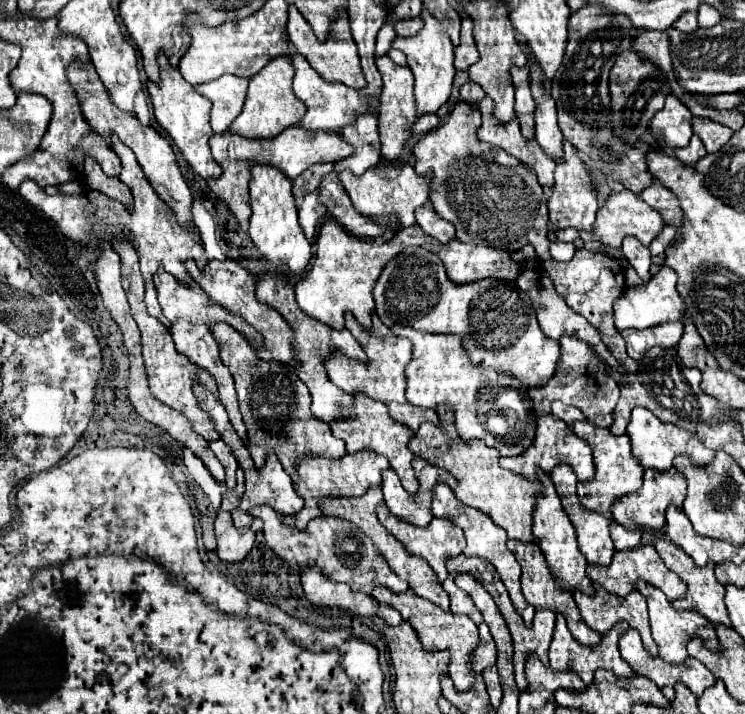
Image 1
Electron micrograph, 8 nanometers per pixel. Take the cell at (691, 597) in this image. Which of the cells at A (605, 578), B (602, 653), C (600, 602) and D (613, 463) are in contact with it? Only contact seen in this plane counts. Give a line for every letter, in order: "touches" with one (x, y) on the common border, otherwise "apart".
A: touches (673, 571)
B: apart
C: apart
D: apart

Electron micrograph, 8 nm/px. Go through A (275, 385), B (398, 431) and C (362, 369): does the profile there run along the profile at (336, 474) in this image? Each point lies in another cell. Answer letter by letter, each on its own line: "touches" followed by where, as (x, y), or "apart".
A: touches (316, 456)
B: touches (372, 452)
C: apart

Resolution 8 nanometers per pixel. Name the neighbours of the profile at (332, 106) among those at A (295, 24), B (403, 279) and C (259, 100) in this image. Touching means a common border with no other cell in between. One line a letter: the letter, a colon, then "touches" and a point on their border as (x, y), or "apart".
A: touches (321, 76)
B: apart
C: touches (292, 87)

